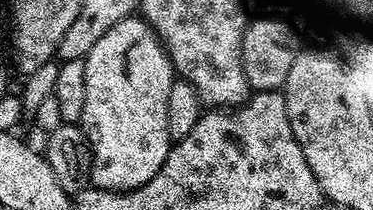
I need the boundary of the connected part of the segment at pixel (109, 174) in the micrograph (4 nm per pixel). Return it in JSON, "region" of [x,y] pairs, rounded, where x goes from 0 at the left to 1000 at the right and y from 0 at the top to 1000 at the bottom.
{"region":[[[338,114],[303,119],[217,295],[225,319],[225,529],[214,614],[247,771],[236,843],[249,895],[324,924],[394,881],[456,733],[461,676],[450,643],[450,452],[472,376],[464,314],[421,190],[383,124]]]}

